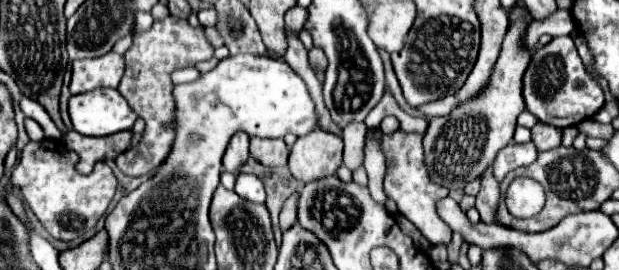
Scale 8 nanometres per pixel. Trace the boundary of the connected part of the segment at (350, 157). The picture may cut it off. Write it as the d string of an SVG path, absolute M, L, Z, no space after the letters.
M352 121L344 127L342 139L344 139L344 165L350 171L356 171L362 167L364 161L364 137L366 137L366 123L364 121Z

